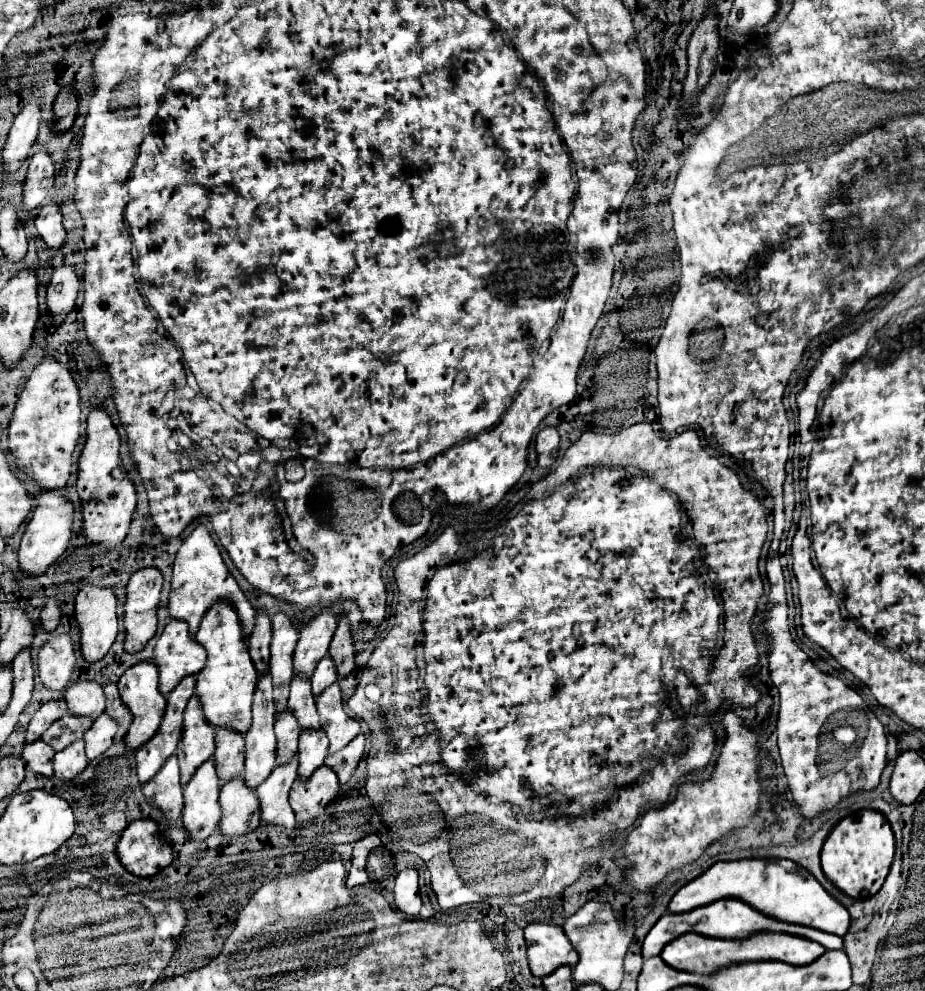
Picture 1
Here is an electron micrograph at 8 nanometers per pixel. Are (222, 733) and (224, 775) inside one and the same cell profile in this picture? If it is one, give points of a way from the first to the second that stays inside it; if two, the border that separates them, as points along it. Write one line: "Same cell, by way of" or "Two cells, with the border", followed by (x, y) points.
Same cell, by way of (232, 754)

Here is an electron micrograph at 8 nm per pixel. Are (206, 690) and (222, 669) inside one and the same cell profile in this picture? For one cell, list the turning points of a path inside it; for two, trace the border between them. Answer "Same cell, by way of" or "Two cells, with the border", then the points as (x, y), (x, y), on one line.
Same cell, by way of (218, 681)

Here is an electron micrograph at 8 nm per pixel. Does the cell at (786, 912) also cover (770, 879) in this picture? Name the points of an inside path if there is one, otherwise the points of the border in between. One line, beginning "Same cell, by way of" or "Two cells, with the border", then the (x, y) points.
Same cell, by way of (778, 899)

